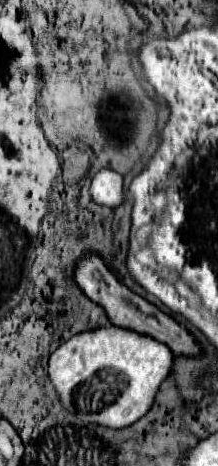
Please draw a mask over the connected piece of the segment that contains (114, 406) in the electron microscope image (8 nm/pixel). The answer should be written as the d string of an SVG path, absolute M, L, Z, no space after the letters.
M111 325L97 331L75 335L69 341L65 341L49 357L49 379L61 405L69 413L79 417L83 423L97 423L111 429L123 429L127 425L133 425L149 411L163 377L169 375L171 363L173 363L173 353L169 351L167 345L151 337L139 335L135 331Z

